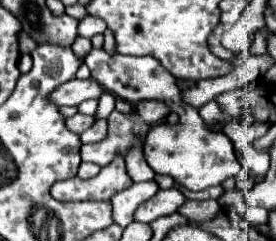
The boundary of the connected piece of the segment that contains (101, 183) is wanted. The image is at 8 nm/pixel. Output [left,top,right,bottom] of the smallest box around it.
[51,155,133,201]

